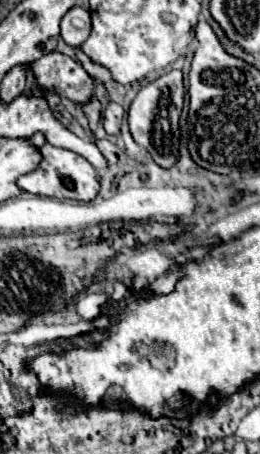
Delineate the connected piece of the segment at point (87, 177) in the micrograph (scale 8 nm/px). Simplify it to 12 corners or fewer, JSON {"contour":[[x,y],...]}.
{"contour":[[44,144],[38,170],[20,176],[30,194],[94,200],[94,166]]}

